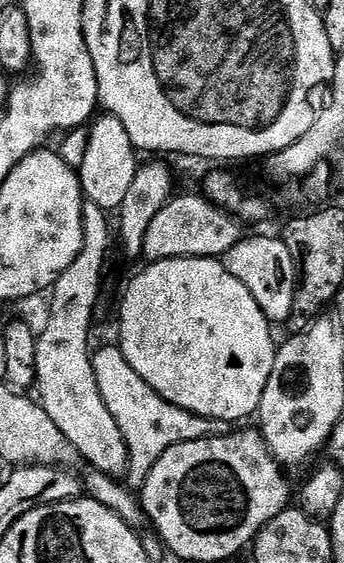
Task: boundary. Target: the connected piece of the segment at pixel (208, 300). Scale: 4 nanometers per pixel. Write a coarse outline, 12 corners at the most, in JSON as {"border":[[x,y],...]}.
{"border":[[222,260],[153,261],[117,344],[169,403],[259,411],[272,322]]}

